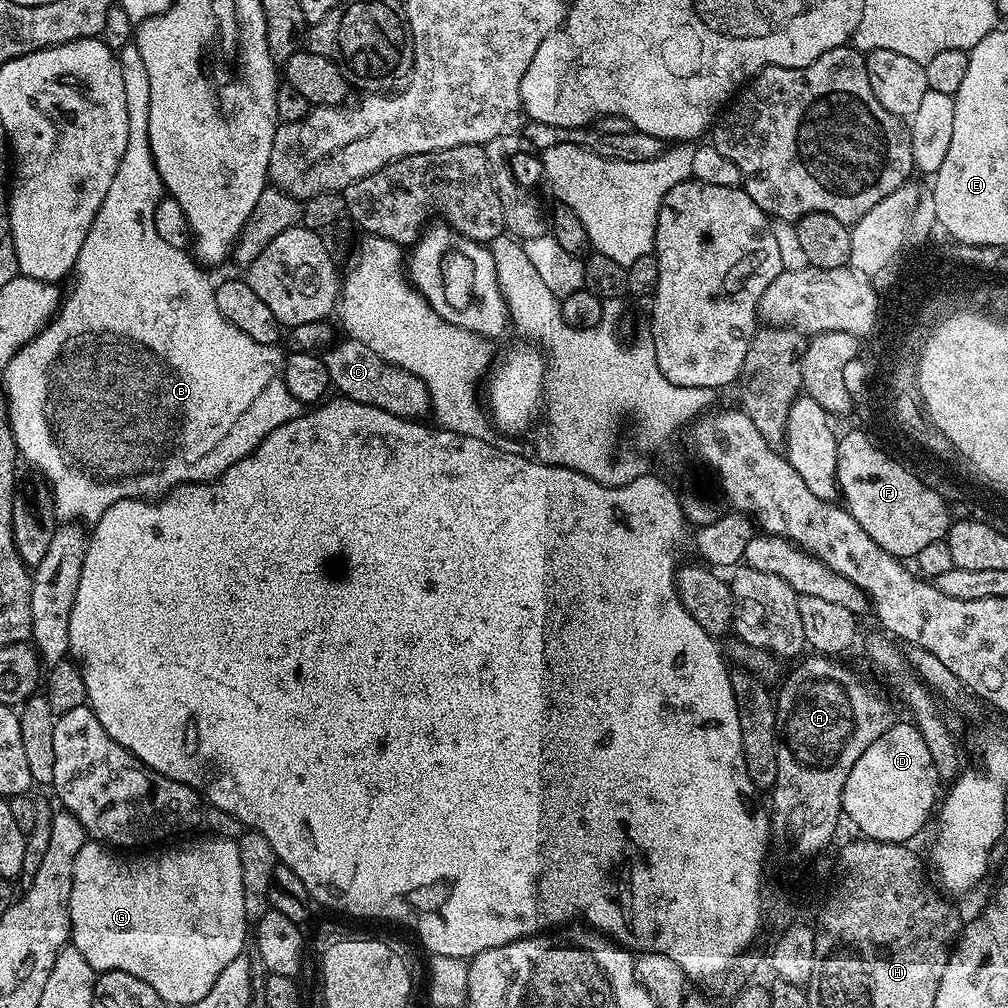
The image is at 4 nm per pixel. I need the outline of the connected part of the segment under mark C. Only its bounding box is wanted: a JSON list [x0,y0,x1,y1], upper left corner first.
[323,338,432,421]

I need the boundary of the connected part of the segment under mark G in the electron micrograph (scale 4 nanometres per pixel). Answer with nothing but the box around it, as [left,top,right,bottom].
[70,834,250,1006]

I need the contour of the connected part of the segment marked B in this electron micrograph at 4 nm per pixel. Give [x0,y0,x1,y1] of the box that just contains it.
[2,78,302,526]

